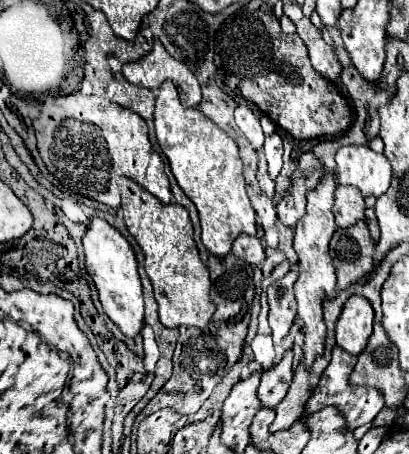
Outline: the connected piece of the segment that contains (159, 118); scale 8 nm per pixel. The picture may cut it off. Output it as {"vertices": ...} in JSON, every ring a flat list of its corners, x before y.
{"vertices":[[164,81,160,87,154,109,154,125,158,145,168,157,180,189,198,207,204,247,212,255,224,257,230,253,230,247,240,233,256,235,256,215,246,195,242,161,234,139,214,125,200,109,182,107,172,81]]}

